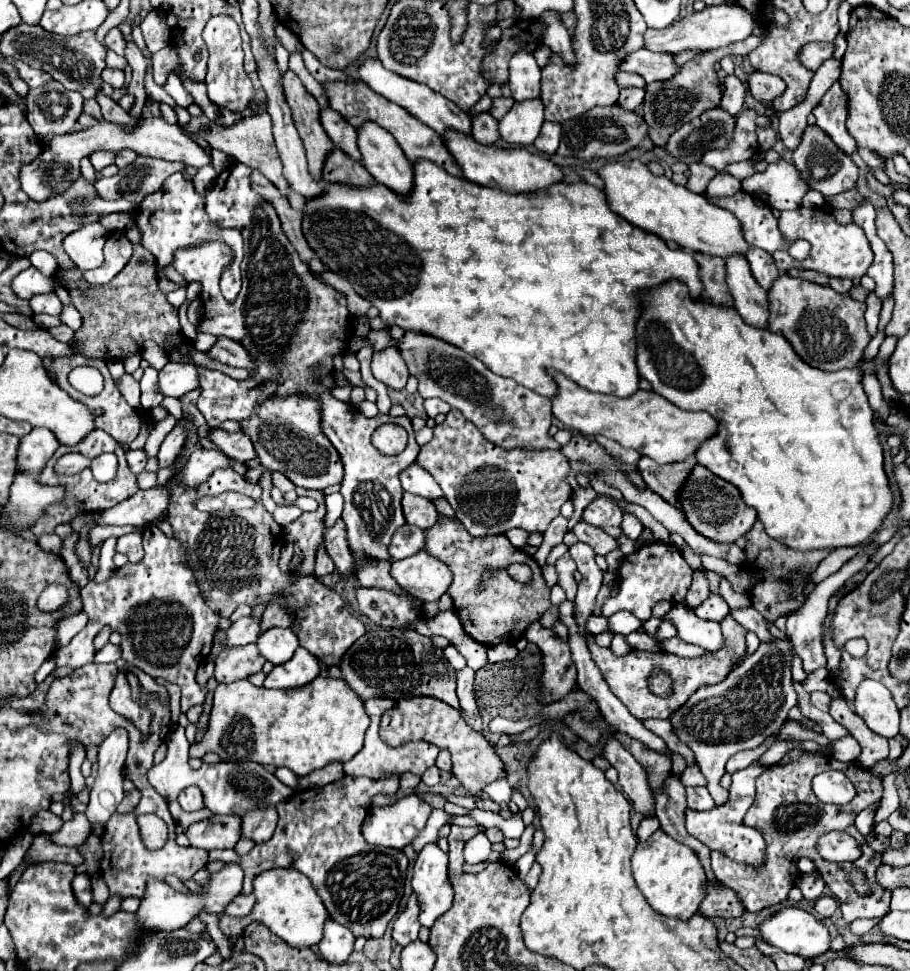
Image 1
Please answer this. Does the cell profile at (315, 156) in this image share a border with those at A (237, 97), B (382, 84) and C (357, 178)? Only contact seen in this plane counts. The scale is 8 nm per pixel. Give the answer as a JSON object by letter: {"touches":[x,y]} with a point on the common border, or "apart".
{"A":"apart","B":"apart","C":{"touches":[325,160]}}

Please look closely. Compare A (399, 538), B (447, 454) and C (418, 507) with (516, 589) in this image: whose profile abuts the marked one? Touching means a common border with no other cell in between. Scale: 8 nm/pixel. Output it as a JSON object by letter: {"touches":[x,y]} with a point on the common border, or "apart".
{"A":{"touches":[425,541]},"B":{"touches":[477,536]},"C":{"touches":[433,524]}}

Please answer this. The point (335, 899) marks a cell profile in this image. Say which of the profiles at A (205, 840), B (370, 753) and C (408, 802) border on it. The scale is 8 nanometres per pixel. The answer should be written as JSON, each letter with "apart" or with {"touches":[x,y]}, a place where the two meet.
{"A":{"touches":[220,849]},"B":{"touches":[371,777]},"C":{"touches":[374,844]}}

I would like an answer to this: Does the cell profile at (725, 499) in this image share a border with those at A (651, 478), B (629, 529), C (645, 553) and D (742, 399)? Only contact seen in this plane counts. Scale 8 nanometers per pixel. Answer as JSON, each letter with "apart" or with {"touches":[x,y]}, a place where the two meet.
{"A":{"touches":[682,485]},"B":"apart","C":"apart","D":{"touches":[734,486]}}

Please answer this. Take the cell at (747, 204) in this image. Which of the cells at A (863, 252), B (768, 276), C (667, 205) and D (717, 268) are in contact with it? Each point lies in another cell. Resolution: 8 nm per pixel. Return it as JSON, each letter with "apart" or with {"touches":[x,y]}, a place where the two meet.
{"A":{"touches":[782,236]},"B":{"touches":[762,249]},"C":{"touches":[734,214]},"D":"apart"}

